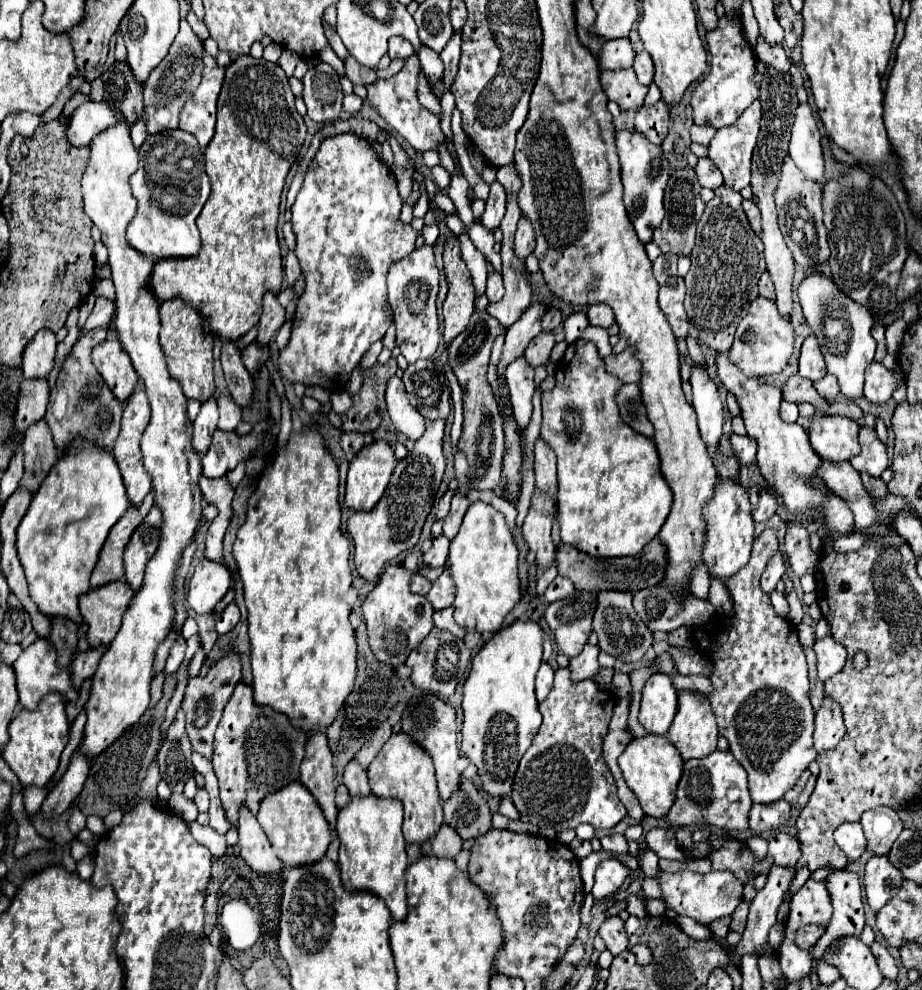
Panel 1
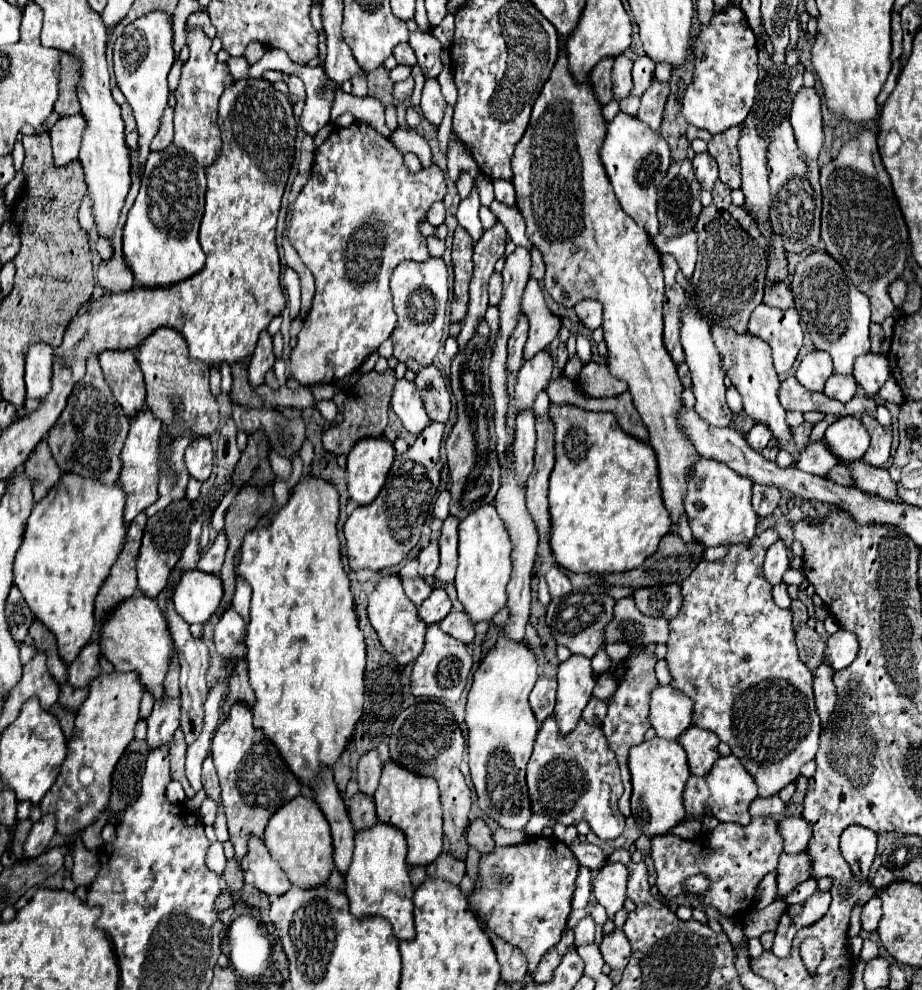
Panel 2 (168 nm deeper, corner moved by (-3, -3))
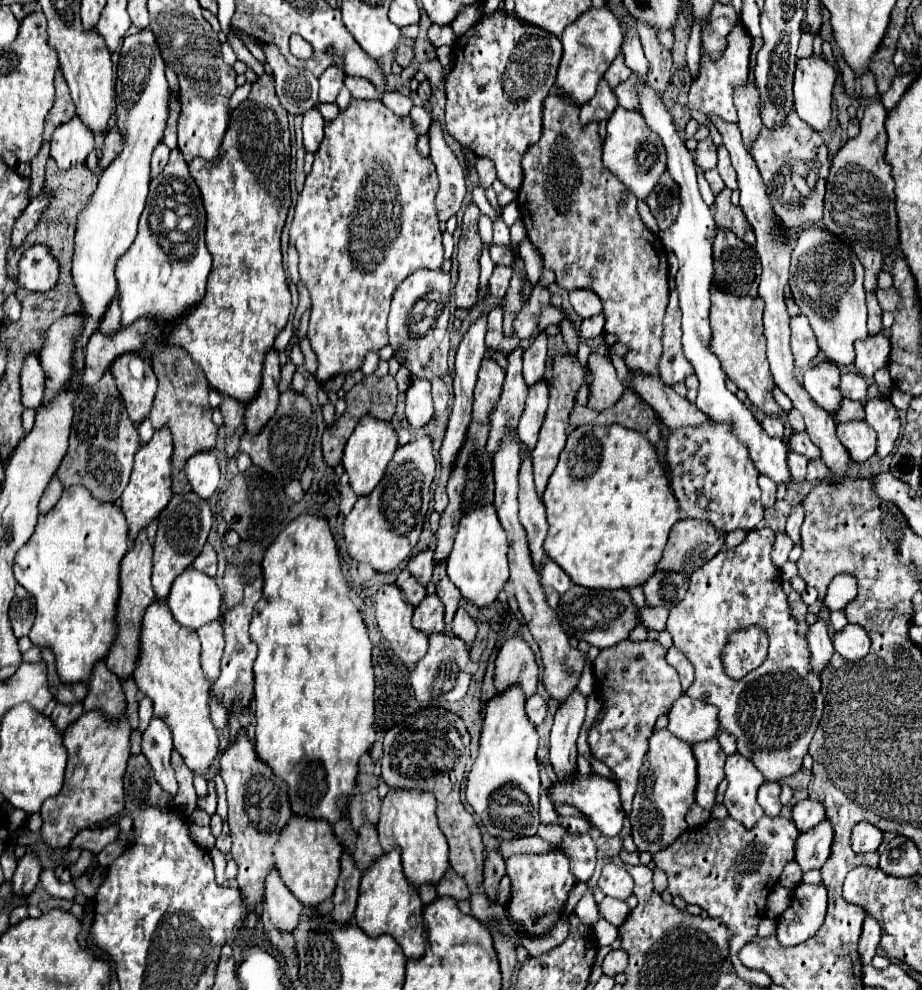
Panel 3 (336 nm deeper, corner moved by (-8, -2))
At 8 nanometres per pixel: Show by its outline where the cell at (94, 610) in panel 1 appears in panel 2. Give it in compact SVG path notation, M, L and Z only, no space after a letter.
M133 596L119 604L101 628L101 654L113 662L119 672L137 672L143 688L153 694L155 702L165 696L165 676L173 656L173 640L167 622L153 598Z

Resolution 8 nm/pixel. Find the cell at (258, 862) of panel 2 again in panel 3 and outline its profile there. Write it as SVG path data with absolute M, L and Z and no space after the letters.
M272 869L266 877L266 915L270 923L280 931L292 931L298 923L302 903L288 891L282 883L282 877L276 869Z

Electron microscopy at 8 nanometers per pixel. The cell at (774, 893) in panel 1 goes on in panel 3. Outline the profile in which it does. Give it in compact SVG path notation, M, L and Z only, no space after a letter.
M822 821L820 827L814 827L814 831L800 835L794 847L794 861L800 865L802 873L822 869L822 865L830 855L830 845L832 845L832 827L828 827L828 821Z

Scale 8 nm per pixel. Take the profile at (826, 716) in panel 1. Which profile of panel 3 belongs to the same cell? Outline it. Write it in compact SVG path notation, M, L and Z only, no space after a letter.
M818 621L816 625L810 627L808 631L808 647L810 647L810 661L812 661L812 671L820 677L824 667L834 655L832 639L828 635L828 627L824 621Z

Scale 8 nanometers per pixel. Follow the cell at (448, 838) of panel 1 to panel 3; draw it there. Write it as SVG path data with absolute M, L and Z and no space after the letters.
M448 869L446 875L436 883L436 891L438 891L438 895L448 895L448 897L454 897L456 901L468 899L466 883L452 869Z

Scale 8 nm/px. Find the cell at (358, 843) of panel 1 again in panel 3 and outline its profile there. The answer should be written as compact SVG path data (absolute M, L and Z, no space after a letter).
M394 849L390 853L382 853L380 857L376 857L370 869L366 869L366 873L362 875L358 907L354 915L356 915L358 927L362 927L370 937L390 933L404 949L404 955L410 959L416 959L416 957L422 957L426 949L422 907L424 905L418 897L418 891L414 891L414 885L406 879L402 871L400 849Z

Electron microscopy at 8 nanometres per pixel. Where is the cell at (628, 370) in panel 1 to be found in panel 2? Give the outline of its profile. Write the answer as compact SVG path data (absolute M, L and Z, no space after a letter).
M597 362L585 364L579 374L579 380L581 380L585 394L591 398L619 396L627 392L627 384L623 384L623 380L615 380L609 374L609 368L605 364L597 364Z

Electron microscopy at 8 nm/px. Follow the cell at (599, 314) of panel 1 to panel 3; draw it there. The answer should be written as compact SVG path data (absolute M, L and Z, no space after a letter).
M588 289L572 291L570 293L570 303L572 303L574 311L582 319L588 319L588 317L594 317L594 315L602 313L602 301L600 301L600 297L596 293L588 291Z

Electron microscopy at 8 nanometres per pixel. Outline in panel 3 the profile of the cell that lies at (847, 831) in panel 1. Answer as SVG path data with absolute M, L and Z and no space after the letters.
M858 823L852 829L852 849L856 853L874 853L882 841L882 831L870 823Z

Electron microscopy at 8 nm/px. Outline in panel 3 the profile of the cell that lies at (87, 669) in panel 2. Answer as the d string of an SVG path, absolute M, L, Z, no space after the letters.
M98 661L88 679L88 695L84 699L84 709L102 709L108 717L120 717L124 711L124 691L120 679L112 673L104 661Z

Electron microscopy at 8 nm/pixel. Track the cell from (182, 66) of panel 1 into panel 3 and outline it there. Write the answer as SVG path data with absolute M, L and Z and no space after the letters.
M160 141L158 147L156 147L154 153L152 153L152 177L156 177L156 175L164 169L164 165L168 163L168 155L170 155L168 145Z

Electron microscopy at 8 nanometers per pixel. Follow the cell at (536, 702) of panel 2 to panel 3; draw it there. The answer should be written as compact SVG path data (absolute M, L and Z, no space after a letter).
M534 693L534 695L526 701L526 713L528 713L528 717L532 719L534 725L542 725L542 723L544 723L546 711L548 711L548 705L546 705L546 701L544 701L538 693Z

